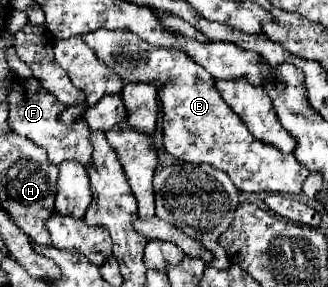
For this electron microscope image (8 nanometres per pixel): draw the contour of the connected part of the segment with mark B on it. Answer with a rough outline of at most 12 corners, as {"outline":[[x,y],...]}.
{"outline":[[130,31],[82,39],[124,81],[160,81],[164,149],[240,191],[310,171],[254,139],[208,71]]}

